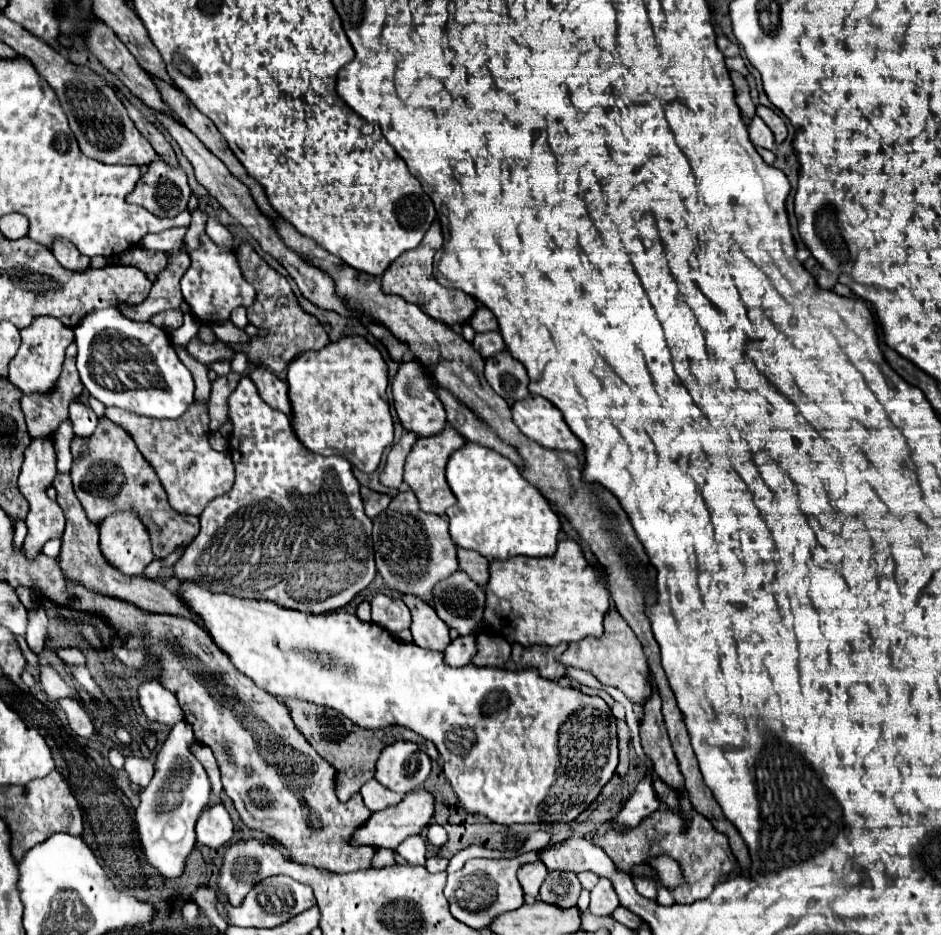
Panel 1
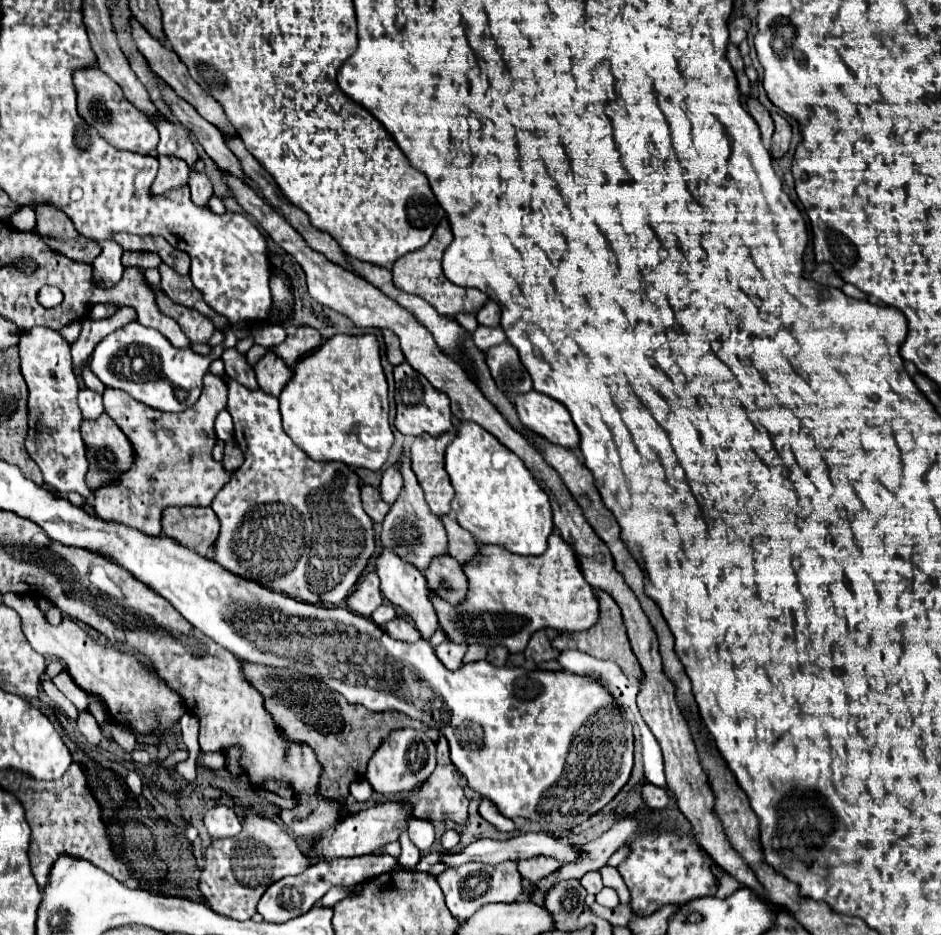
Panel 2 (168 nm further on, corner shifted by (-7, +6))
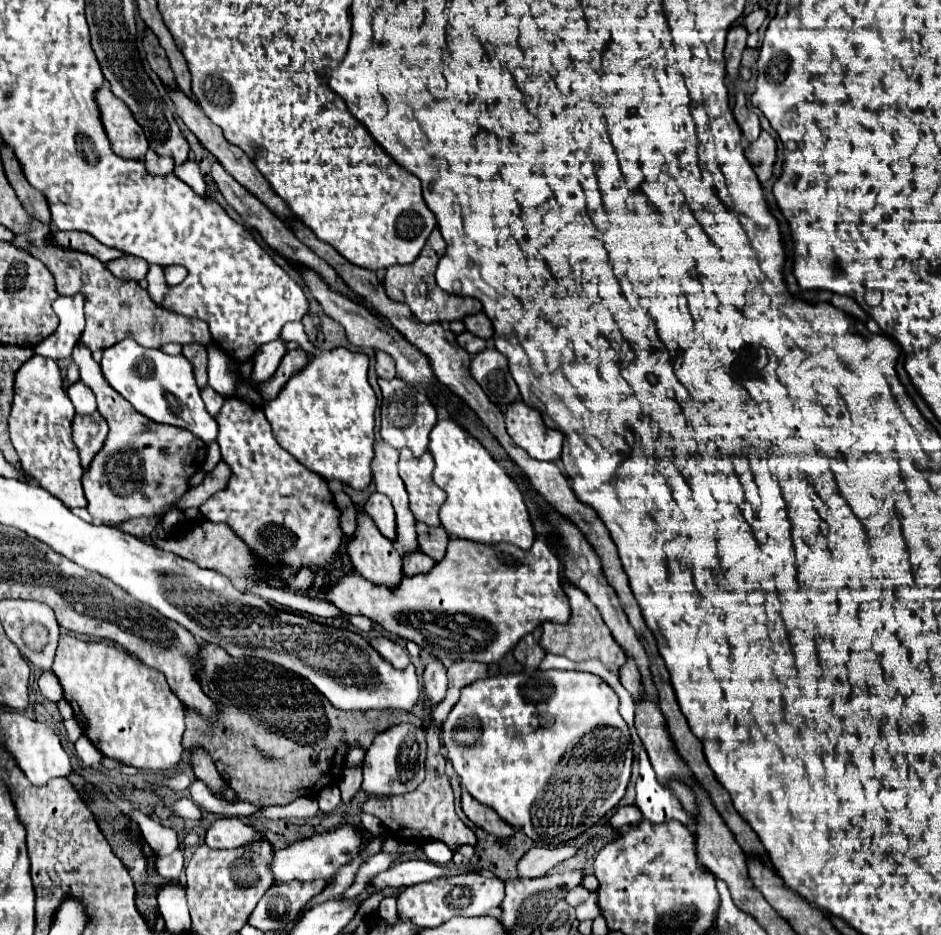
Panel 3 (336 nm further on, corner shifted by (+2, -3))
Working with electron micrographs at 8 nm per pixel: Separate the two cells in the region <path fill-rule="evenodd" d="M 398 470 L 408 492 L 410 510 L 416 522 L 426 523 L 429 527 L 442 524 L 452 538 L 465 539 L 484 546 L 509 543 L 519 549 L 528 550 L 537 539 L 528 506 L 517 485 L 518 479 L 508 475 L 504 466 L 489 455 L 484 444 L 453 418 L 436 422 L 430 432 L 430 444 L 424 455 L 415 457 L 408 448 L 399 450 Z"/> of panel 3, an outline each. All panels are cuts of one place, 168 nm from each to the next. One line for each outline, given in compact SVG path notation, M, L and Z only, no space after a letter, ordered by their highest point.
M451 418L436 422L430 432L428 450L435 461L434 483L447 495L439 516L449 536L484 546L509 543L522 550L532 547L537 533L523 493L518 488L518 479L506 473L504 466L489 455L484 444Z
M408 448L399 450L398 470L409 496L409 505L416 522L429 527L441 525L439 510L446 492L433 480L435 461L429 450L415 457Z

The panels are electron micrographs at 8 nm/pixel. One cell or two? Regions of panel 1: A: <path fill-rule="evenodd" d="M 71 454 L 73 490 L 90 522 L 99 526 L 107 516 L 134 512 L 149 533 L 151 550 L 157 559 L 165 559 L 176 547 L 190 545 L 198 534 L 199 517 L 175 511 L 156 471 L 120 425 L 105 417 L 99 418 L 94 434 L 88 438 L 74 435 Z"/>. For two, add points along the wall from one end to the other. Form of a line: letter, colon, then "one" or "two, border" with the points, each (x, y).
A: one

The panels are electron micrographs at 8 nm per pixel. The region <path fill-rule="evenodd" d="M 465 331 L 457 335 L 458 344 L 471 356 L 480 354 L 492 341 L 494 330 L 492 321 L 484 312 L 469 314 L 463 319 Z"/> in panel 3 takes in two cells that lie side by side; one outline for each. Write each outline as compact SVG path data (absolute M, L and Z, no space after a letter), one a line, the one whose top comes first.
M476 312L469 314L463 319L465 329L476 337L481 337L484 340L492 341L494 330L492 321L484 312Z
M466 330L457 335L457 341L460 347L468 351L471 356L480 354L480 351L484 351L489 346L489 341L476 337Z

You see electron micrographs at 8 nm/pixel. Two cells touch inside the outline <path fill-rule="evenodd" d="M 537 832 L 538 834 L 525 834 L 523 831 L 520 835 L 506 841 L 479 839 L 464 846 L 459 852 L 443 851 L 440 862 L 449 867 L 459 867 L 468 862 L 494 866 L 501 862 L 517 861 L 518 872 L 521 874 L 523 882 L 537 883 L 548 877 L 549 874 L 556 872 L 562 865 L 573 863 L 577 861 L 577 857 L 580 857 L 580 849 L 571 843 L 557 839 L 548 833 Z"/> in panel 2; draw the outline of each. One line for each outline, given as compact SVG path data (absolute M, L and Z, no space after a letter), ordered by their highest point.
M537 831L538 834L525 834L521 832L520 835L506 841L497 841L494 839L479 839L467 846L464 846L459 852L443 851L440 862L449 867L459 867L468 862L477 862L481 864L490 864L494 866L507 861L519 861L521 859L529 859L533 857L553 857L561 863L561 865L568 865L577 861L580 857L580 849L565 840L557 839L548 833Z
M533 857L517 861L517 868L523 882L537 883L546 878L549 874L556 872L561 863L553 857Z

